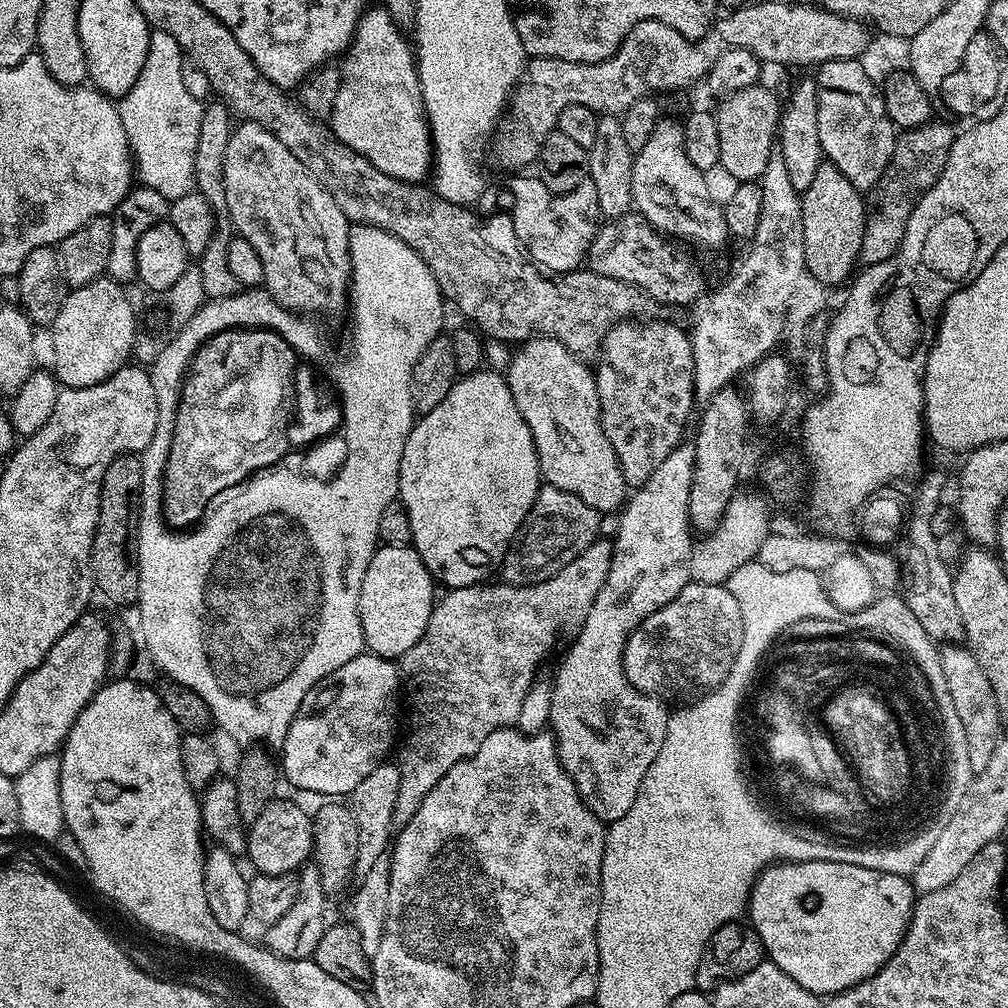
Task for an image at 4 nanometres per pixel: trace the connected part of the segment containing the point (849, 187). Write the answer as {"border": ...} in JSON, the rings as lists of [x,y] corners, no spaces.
{"border":[[[825,162],[818,166],[814,182],[810,182],[800,197],[805,264],[818,282],[831,286],[843,285],[843,280],[847,281],[857,267],[866,223],[864,200],[860,196],[863,196],[861,189],[855,188],[842,170]]]}

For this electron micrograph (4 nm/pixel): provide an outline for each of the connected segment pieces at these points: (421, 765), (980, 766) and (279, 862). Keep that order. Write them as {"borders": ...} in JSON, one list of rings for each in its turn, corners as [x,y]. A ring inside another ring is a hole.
{"borders":[[[[598,538],[588,549],[578,558],[574,558],[574,562],[570,562],[560,572],[554,573],[550,578],[546,578],[537,584],[527,584],[526,586],[518,586],[517,584],[505,584],[503,582],[481,582],[471,584],[465,588],[454,588],[445,591],[445,596],[435,601],[432,613],[430,614],[430,622],[426,626],[426,630],[422,634],[422,638],[418,638],[418,642],[414,642],[414,646],[410,646],[410,650],[406,650],[406,654],[399,657],[398,667],[400,669],[400,683],[402,685],[403,695],[406,697],[406,704],[412,707],[412,721],[408,724],[408,733],[403,733],[402,744],[404,740],[404,749],[400,752],[400,760],[398,759],[398,767],[400,770],[400,785],[398,786],[398,802],[394,802],[394,818],[393,825],[402,826],[406,822],[410,822],[410,818],[414,818],[414,814],[418,810],[418,806],[422,806],[422,798],[426,798],[426,794],[430,792],[445,776],[455,764],[462,762],[468,756],[473,756],[478,750],[478,746],[482,746],[482,742],[486,742],[486,738],[490,738],[490,734],[494,734],[494,730],[499,728],[507,728],[515,725],[518,713],[522,710],[522,702],[526,699],[526,694],[533,686],[537,679],[536,671],[540,668],[540,663],[544,660],[544,655],[551,650],[556,644],[556,635],[563,628],[579,629],[584,623],[584,615],[590,610],[590,606],[594,602],[594,598],[598,594],[598,590],[602,590],[602,586],[606,582],[606,578],[610,574],[610,566],[612,565],[612,552],[614,544],[611,539]]],[[[948,642],[940,648],[942,670],[946,674],[946,687],[950,689],[950,699],[954,702],[954,710],[958,710],[958,718],[962,722],[962,730],[966,730],[966,751],[970,758],[970,770],[973,774],[985,769],[994,748],[1002,737],[1002,725],[998,718],[998,705],[994,703],[994,689],[978,666],[978,658],[974,658],[972,649],[960,642]]],[[[277,798],[258,814],[258,818],[247,829],[248,851],[246,860],[256,867],[261,876],[295,873],[309,863],[314,852],[314,820],[292,800]]]]}

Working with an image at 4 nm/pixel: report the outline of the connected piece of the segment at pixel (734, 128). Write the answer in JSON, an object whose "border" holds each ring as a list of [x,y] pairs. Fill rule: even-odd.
{"border":[[[755,83],[746,90],[723,97],[719,101],[720,109],[714,112],[718,122],[719,167],[725,168],[736,182],[759,181],[778,144],[782,100],[770,89],[760,87],[759,83]]]}

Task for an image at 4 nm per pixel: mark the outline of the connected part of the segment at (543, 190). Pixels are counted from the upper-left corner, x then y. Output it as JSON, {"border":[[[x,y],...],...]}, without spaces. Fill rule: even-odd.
{"border":[[[528,174],[509,175],[512,176],[509,180],[493,186],[493,193],[491,188],[481,192],[479,211],[494,211],[497,200],[502,207],[508,208],[512,232],[516,235],[517,242],[525,248],[523,251],[527,259],[551,273],[577,271],[585,263],[588,247],[592,245],[592,239],[596,237],[597,227],[602,220],[598,190],[591,186],[581,186],[573,192],[552,192],[541,182],[539,175],[524,175]]]}

